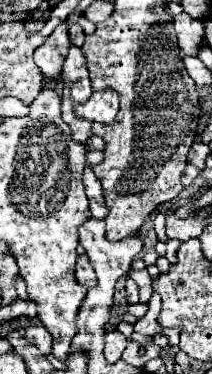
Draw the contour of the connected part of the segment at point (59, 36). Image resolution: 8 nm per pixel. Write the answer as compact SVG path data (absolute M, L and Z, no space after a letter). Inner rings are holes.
M61 22L45 38L45 42L33 52L33 60L47 78L51 78L51 80L59 78L63 60L67 56L67 48L69 48L69 32L67 32L67 24Z

